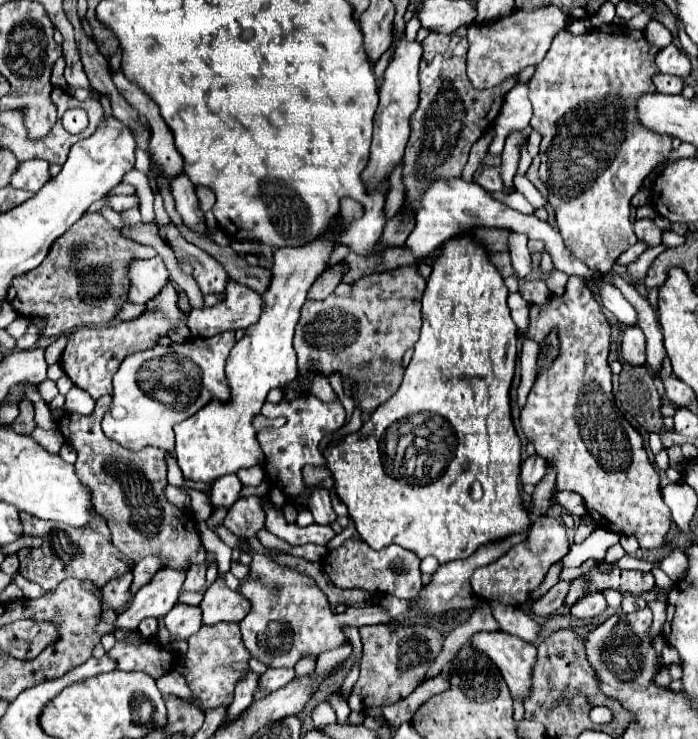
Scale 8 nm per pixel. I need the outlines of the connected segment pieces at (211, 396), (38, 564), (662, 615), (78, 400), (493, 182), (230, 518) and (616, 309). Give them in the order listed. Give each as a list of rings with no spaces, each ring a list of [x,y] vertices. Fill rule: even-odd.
[[[226,330],[212,338],[192,338],[170,348],[154,346],[128,356],[114,374],[112,406],[102,420],[104,434],[128,450],[156,446],[172,452],[174,424],[194,416],[210,400],[230,400],[224,366],[234,344],[234,330]]]
[[[20,512],[20,522],[24,526],[24,536],[34,536],[42,540],[40,548],[20,548],[20,574],[30,580],[38,582],[44,590],[54,590],[60,580],[64,578],[88,578],[98,588],[102,588],[108,580],[124,576],[128,570],[134,568],[132,560],[126,560],[118,548],[110,544],[110,530],[102,516],[94,516],[94,520],[84,528],[72,528],[58,522],[44,522],[28,512]]]
[[[655,599],[648,602],[647,605],[651,608],[653,613],[652,626],[650,626],[650,630],[648,630],[648,636],[654,638],[654,636],[658,636],[658,634],[662,632],[662,624],[666,622],[667,604],[666,601]]]
[[[72,386],[72,390],[66,394],[66,404],[64,404],[66,412],[78,412],[84,416],[90,416],[90,412],[94,412],[94,400],[82,392],[78,386]]]
[[[480,166],[474,174],[474,180],[488,192],[502,192],[502,180],[500,180],[500,168],[484,168]]]
[[[246,496],[239,498],[224,519],[223,525],[235,535],[250,538],[264,528],[266,510],[264,498],[260,496]]]
[[[600,284],[600,296],[602,296],[602,306],[606,306],[622,324],[626,326],[638,324],[636,308],[622,296],[622,292],[616,286]]]

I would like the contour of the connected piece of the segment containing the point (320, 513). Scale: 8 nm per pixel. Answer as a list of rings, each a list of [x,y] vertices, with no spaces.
[[[314,484],[314,490],[310,490],[310,494],[304,496],[304,498],[306,498],[308,510],[312,512],[316,524],[330,524],[330,522],[336,520],[336,514],[334,514],[332,504],[330,504],[328,490],[324,490],[320,484]]]

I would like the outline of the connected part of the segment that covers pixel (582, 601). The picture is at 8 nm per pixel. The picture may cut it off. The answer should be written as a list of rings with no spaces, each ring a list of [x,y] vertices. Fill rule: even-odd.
[[[590,592],[590,594],[582,596],[582,598],[578,598],[574,602],[574,606],[570,608],[570,612],[576,618],[592,618],[592,616],[598,616],[606,606],[608,604],[606,604],[606,600],[604,600],[604,596],[600,592]]]

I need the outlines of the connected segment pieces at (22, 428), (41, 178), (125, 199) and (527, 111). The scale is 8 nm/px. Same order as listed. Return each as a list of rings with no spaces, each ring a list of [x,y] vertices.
[[[22,400],[20,402],[20,414],[10,424],[10,428],[14,432],[18,432],[18,434],[30,434],[36,428],[36,422],[34,422],[34,406],[32,406],[30,400]]]
[[[26,160],[26,162],[20,162],[18,170],[10,178],[10,186],[36,194],[50,180],[48,166],[50,164],[46,160]]]
[[[134,194],[134,196],[114,196],[110,198],[110,206],[112,208],[138,208],[140,204],[140,198]]]
[[[518,84],[514,86],[508,94],[506,94],[502,112],[496,119],[495,132],[496,135],[489,146],[489,153],[493,156],[502,154],[506,139],[506,124],[508,130],[524,130],[530,126],[532,118],[532,105],[528,100],[528,90],[526,84]]]

